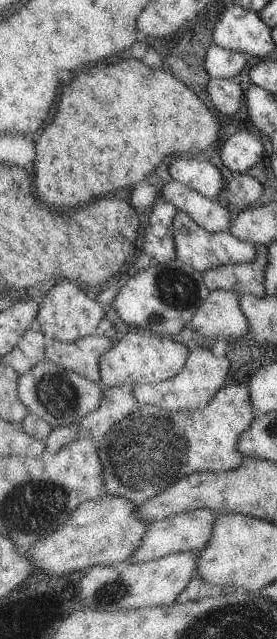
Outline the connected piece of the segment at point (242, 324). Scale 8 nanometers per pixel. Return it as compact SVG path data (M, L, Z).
M216 289L201 304L190 327L204 338L241 339L248 337L249 322L240 310L240 294Z

